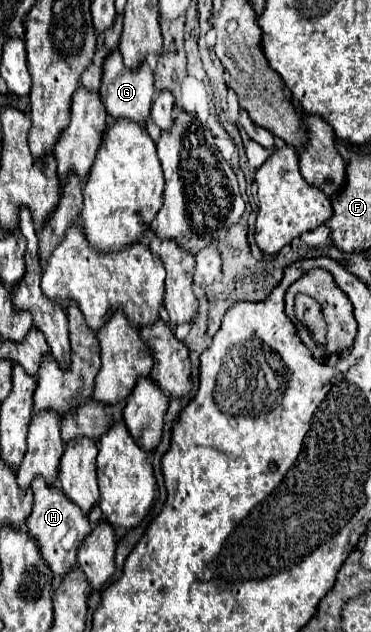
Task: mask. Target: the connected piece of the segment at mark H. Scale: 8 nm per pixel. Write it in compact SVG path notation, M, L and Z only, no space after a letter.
M37 477L35 483L31 483L31 489L35 499L33 499L33 511L27 519L27 529L33 541L37 543L43 561L53 571L53 579L59 581L67 573L77 569L77 549L83 537L87 537L87 533L91 533L93 527L89 525L87 517L83 517L83 513L79 513L79 509L75 509L75 505L71 505L71 501L63 497L63 493L57 487L45 485L41 477Z

